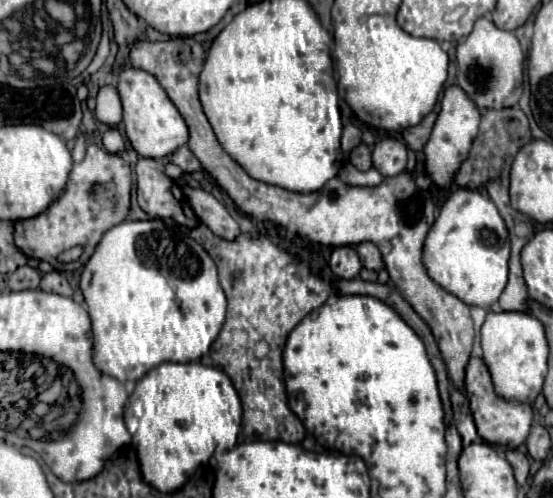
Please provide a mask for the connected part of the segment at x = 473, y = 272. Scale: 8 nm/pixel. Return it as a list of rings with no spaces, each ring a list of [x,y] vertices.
[[[458,188],[448,196],[426,236],[422,262],[428,276],[446,292],[470,306],[490,308],[506,286],[508,256],[508,230],[494,202],[478,190]]]

